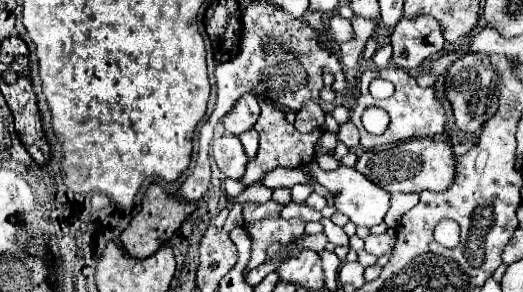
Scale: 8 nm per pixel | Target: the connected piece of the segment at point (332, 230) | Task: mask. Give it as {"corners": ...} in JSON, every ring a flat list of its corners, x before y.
{"corners":[[330,220,324,222,324,234,328,236,328,242,332,242,334,246,348,246,346,232,340,226,336,226,334,222,330,222]]}

